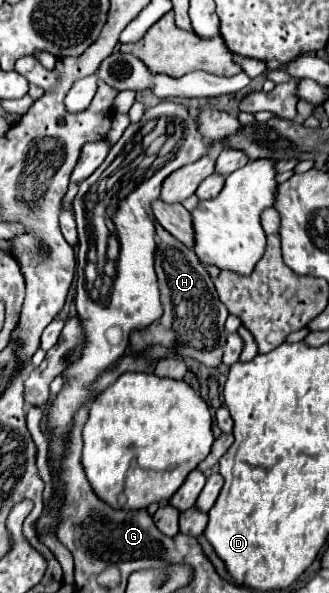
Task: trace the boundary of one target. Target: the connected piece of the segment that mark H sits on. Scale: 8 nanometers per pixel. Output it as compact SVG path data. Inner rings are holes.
M156 223L156 235L158 235L158 241L156 241L158 245L154 253L154 265L156 265L156 275L160 283L164 315L158 321L150 323L150 327L130 333L132 351L144 351L150 345L162 345L168 349L174 349L176 355L184 359L216 369L222 363L222 353L226 343L224 321L230 313L218 299L214 283L206 267L196 257L196 253L186 245L182 245L178 239L174 239L160 223Z

